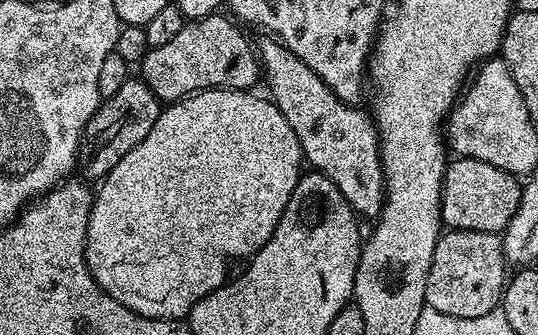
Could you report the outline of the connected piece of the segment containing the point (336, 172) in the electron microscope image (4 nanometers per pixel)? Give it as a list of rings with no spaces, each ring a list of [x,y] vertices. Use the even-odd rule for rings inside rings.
[[[268,34],[260,38],[255,51],[263,80],[269,83],[268,95],[283,118],[287,118],[291,130],[295,130],[304,163],[312,171],[331,178],[358,217],[376,218],[385,205],[385,175],[381,165],[381,139],[377,137],[372,115],[361,106],[342,102],[303,58],[295,58],[277,39]]]

